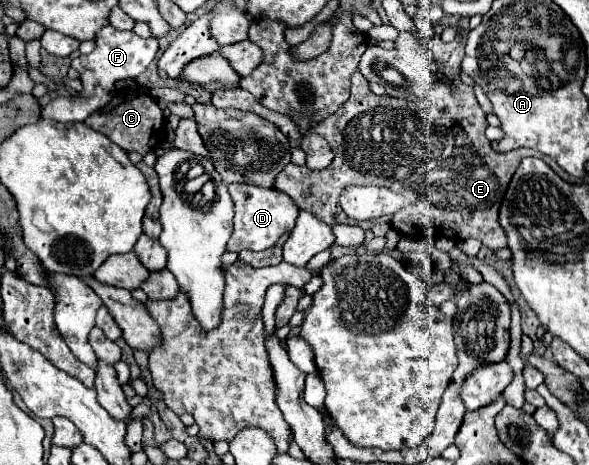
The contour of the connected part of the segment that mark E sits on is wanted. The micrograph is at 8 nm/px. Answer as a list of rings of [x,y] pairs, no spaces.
[[[356,71],[356,73],[352,75],[350,99],[348,99],[334,115],[328,115],[326,119],[322,119],[322,123],[318,123],[318,127],[314,127],[314,133],[326,137],[328,145],[330,145],[332,151],[334,151],[334,161],[332,161],[332,165],[330,165],[328,169],[324,169],[324,171],[310,171],[310,169],[304,171],[304,167],[298,167],[298,165],[294,165],[294,163],[288,163],[288,165],[276,175],[276,179],[274,179],[276,189],[280,189],[280,191],[292,195],[292,199],[300,205],[300,209],[310,211],[314,217],[318,217],[318,219],[324,221],[326,225],[336,225],[354,224],[354,221],[342,211],[342,207],[340,207],[340,203],[338,203],[338,197],[340,197],[344,185],[348,185],[348,183],[362,183],[362,185],[384,185],[384,187],[390,187],[390,189],[412,187],[416,193],[420,193],[420,217],[414,217],[414,223],[404,223],[404,235],[406,235],[406,237],[414,237],[414,239],[416,239],[416,237],[434,237],[434,239],[438,239],[438,237],[442,235],[442,237],[448,237],[448,239],[460,239],[460,241],[462,241],[462,239],[468,239],[468,237],[474,237],[474,239],[480,239],[486,247],[490,247],[490,249],[494,249],[494,251],[496,251],[496,249],[508,247],[506,233],[504,233],[504,229],[502,229],[500,223],[498,223],[500,201],[502,201],[502,197],[504,197],[504,193],[506,193],[506,189],[508,189],[508,183],[510,183],[512,175],[516,173],[520,161],[522,161],[524,157],[536,155],[536,153],[534,153],[532,149],[518,149],[518,151],[508,151],[508,153],[498,153],[498,151],[494,151],[492,145],[490,145],[490,139],[484,135],[484,131],[486,131],[486,127],[488,127],[488,123],[486,123],[486,113],[480,109],[480,105],[478,105],[478,101],[476,101],[476,95],[474,95],[472,87],[464,85],[460,79],[452,79],[452,85],[454,85],[454,89],[450,89],[450,87],[448,87],[446,83],[442,83],[442,81],[436,81],[436,83],[432,85],[428,97],[416,99],[416,101],[396,99],[396,97],[388,97],[388,95],[378,97],[378,95],[374,95],[374,93],[370,91],[368,81],[364,79],[364,75],[362,75],[360,71]]]

